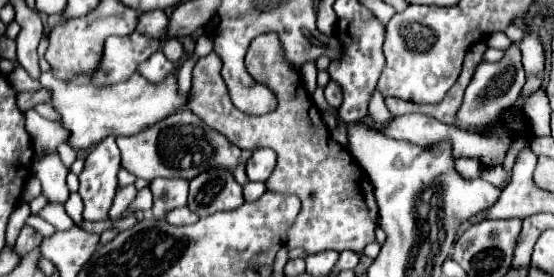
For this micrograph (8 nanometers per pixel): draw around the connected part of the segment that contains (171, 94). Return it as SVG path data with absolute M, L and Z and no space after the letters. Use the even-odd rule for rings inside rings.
M186 54L176 62L174 74L168 74L162 82L152 84L142 74L132 74L126 82L118 82L112 86L92 86L92 84L74 84L56 80L50 72L42 72L38 78L40 84L52 90L52 106L62 116L62 126L72 132L68 144L74 150L90 148L108 136L134 136L156 122L168 118L176 110L188 104L190 94L182 94L178 88L178 70L192 54ZM52 84L52 86L50 86Z

